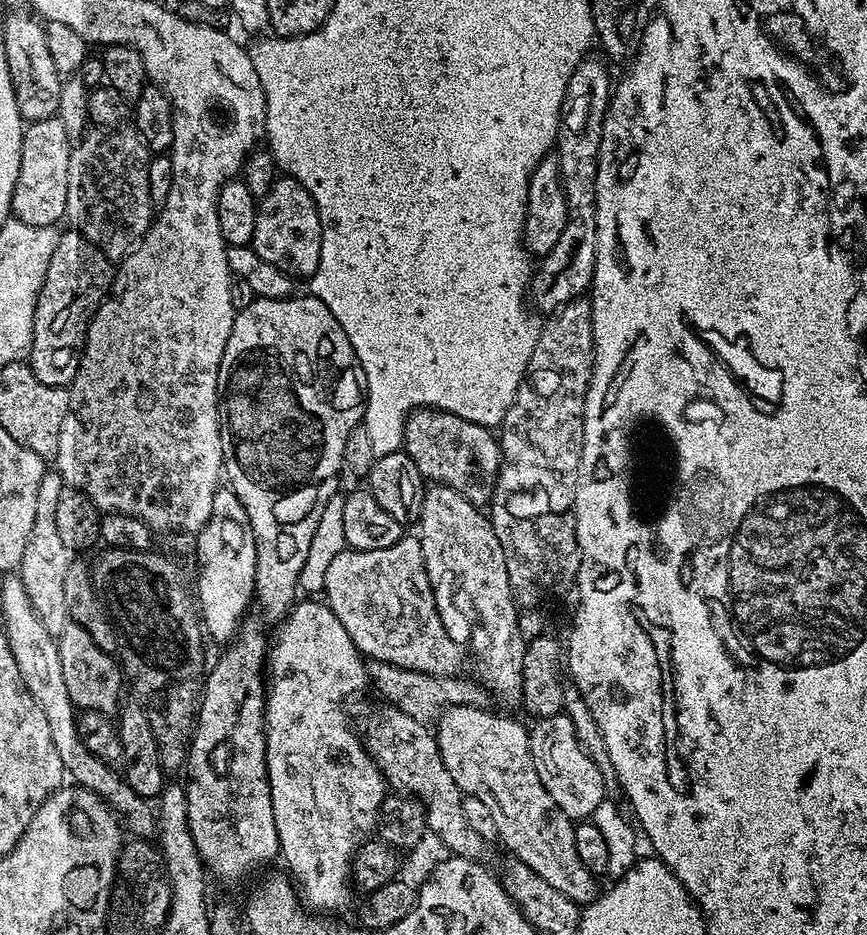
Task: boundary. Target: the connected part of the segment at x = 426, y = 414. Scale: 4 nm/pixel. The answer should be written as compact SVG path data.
M418 408L408 415L408 420L404 423L403 451L407 452L410 458L414 458L414 466L418 466L425 481L453 488L474 505L491 505L501 462L500 442L494 435L493 429L483 428L481 424L475 424L466 418L458 418L458 414L439 412L436 408Z

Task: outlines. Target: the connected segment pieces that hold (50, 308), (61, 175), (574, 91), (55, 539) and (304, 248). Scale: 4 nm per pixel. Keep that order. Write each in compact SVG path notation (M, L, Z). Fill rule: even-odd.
M67 231L59 233L54 254L50 254L50 266L34 310L32 344L26 353L26 362L34 370L34 378L55 388L71 385L75 378L88 337L88 324L107 298L114 279L113 261L82 233Z
M57 116L31 121L25 127L22 138L22 154L18 166L18 178L14 182L12 194L11 215L15 219L26 222L26 226L46 226L47 228L59 225L59 220L65 219L67 196L67 167L70 166L70 156L73 145L68 139L66 130Z
M581 60L570 82L560 111L560 125L556 131L554 154L560 163L560 181L566 194L566 230L558 238L558 246L539 261L532 273L530 300L537 313L551 314L563 304L581 299L591 289L596 269L596 175L598 154L602 142L602 122L610 99L608 68L600 60Z
M55 470L45 471L42 482L38 482L38 502L34 506L34 526L26 550L22 556L18 575L29 595L30 604L42 623L51 630L59 630L69 623L66 610L66 570L70 570L73 553L62 543L58 534L55 513L58 510L58 498L66 487L63 478Z
M281 175L272 181L268 193L259 197L254 222L254 238L250 247L262 262L278 266L287 276L310 278L318 270L318 258L322 250L322 226L314 198L293 176Z

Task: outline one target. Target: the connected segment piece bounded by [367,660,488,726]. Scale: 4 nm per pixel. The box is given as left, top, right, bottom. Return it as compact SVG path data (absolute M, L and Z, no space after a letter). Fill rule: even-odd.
M380 660L369 661L369 681L377 692L385 699L385 703L406 712L424 725L431 725L439 719L441 713L455 705L482 706L487 703L488 695L484 688L472 678L463 676L434 676L422 674L420 671L406 670L405 667L382 663Z

